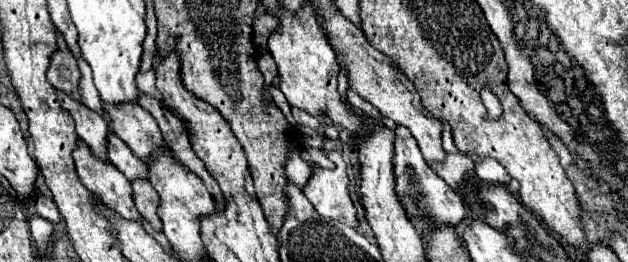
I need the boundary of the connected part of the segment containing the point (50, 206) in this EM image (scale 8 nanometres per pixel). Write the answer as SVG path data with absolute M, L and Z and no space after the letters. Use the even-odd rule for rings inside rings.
M37 196L35 208L37 208L37 212L39 212L45 220L49 220L49 222L53 222L53 224L57 224L57 222L61 220L61 214L59 214L55 202L49 200L49 198L45 198L45 196Z

